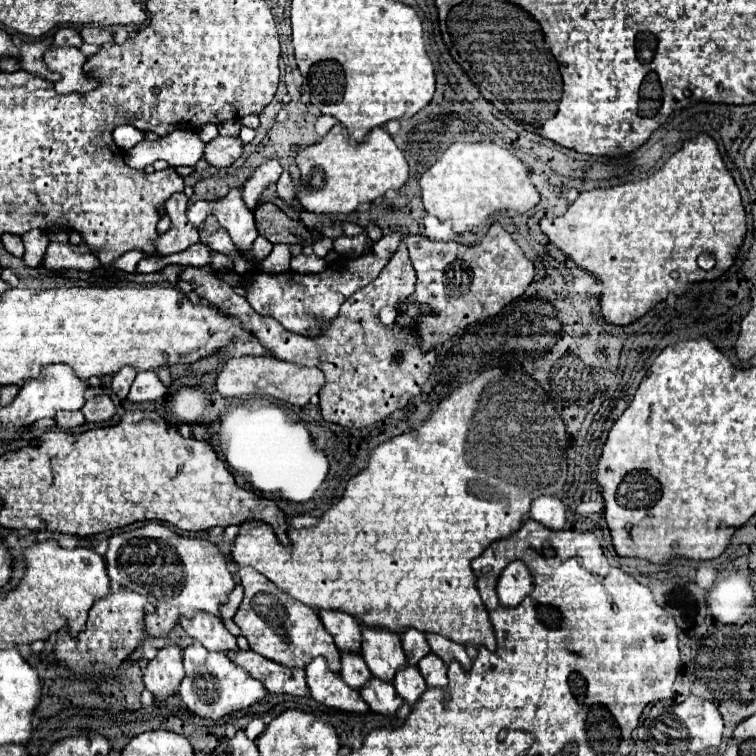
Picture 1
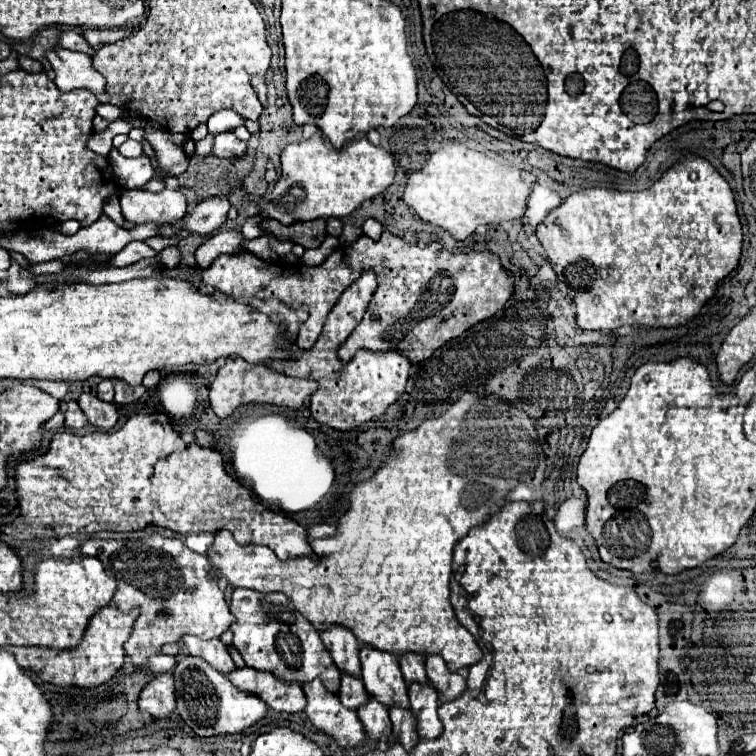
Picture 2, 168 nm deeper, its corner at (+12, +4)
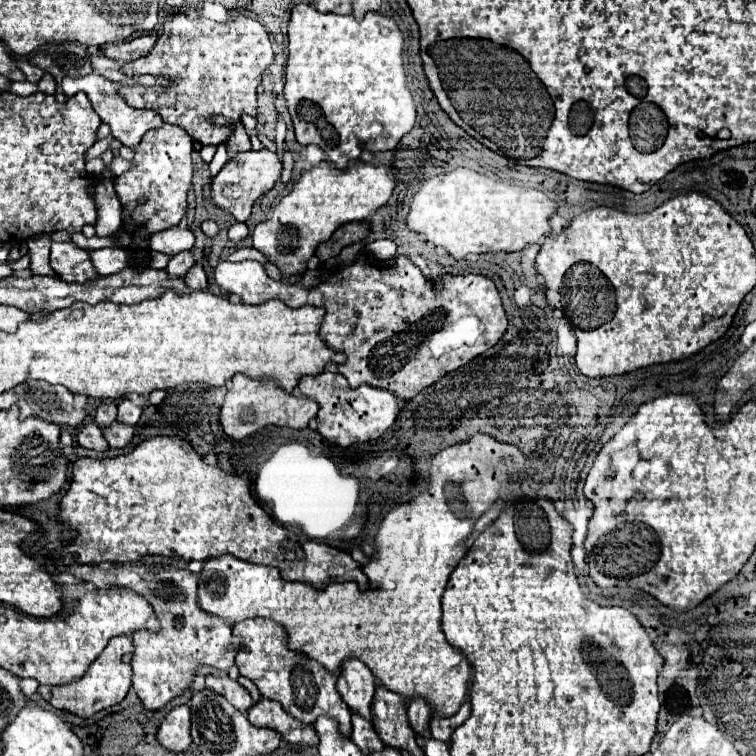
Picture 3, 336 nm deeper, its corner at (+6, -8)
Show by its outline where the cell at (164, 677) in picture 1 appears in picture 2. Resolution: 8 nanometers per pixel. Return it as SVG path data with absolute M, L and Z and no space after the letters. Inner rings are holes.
M172 674L154 676L154 680L142 690L138 706L142 712L148 712L152 718L158 718L158 720L170 718L176 712Z

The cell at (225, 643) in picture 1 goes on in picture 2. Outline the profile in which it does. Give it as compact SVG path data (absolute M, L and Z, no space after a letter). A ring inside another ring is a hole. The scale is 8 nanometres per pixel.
M184 636L182 642L186 644L188 654L206 660L220 674L228 674L228 672L236 670L228 650L224 648L224 644L218 638L216 640L202 640L202 638L196 638L196 636Z

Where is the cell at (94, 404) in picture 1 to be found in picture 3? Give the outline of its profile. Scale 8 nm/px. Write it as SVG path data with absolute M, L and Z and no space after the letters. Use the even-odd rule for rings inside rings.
M112 422L110 426L102 428L102 434L104 434L104 438L106 438L106 442L108 442L110 448L124 448L132 440L134 426Z

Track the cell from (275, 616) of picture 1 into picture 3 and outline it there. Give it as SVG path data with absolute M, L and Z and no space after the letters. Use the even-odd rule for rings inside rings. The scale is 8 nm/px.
M248 618L232 628L232 644L230 648L236 648L236 666L240 668L240 674L250 678L262 696L280 702L296 720L302 720L306 724L314 724L316 716L326 714L340 722L342 732L350 736L350 716L352 710L348 704L340 698L336 690L336 674L328 672L320 662L310 660L302 652L294 652L288 646L288 632L282 624L270 620L270 618Z

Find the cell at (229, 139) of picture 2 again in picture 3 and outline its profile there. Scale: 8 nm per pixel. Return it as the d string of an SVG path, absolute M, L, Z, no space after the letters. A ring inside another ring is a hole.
M268 148L238 152L212 180L212 202L220 208L226 208L238 222L246 222L256 198L266 194L280 178L282 164L274 152Z

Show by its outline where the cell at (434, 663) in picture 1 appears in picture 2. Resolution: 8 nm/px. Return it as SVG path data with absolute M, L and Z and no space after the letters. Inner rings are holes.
M412 684L408 688L410 706L416 718L418 736L424 740L436 738L442 732L442 724L438 718L438 698L430 684Z

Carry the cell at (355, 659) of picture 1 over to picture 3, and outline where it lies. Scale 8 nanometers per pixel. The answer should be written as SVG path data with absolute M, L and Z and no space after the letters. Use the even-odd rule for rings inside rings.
M358 712L352 714L352 734L350 738L354 740L354 744L358 744L364 752L374 752L378 748L382 748L382 740L374 728L374 724L366 718L362 718Z

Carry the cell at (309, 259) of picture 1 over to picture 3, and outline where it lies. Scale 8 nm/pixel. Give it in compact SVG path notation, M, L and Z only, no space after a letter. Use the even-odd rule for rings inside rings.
M322 160L316 168L304 170L298 178L298 182L292 186L292 190L278 202L278 206L272 210L270 218L266 222L260 222L254 226L252 230L252 246L256 246L256 250L260 250L268 262L276 264L282 274L290 276L296 272L304 272L306 270L306 262L312 258L316 246L322 240L328 240L332 236L334 230L338 230L342 224L348 222L360 222L366 220L374 210L378 210L380 206L384 206L388 202L388 198L394 192L396 182L388 176L388 168L386 166L372 166L366 162L360 162L354 168L346 168L346 170L334 170L334 164L328 160Z

